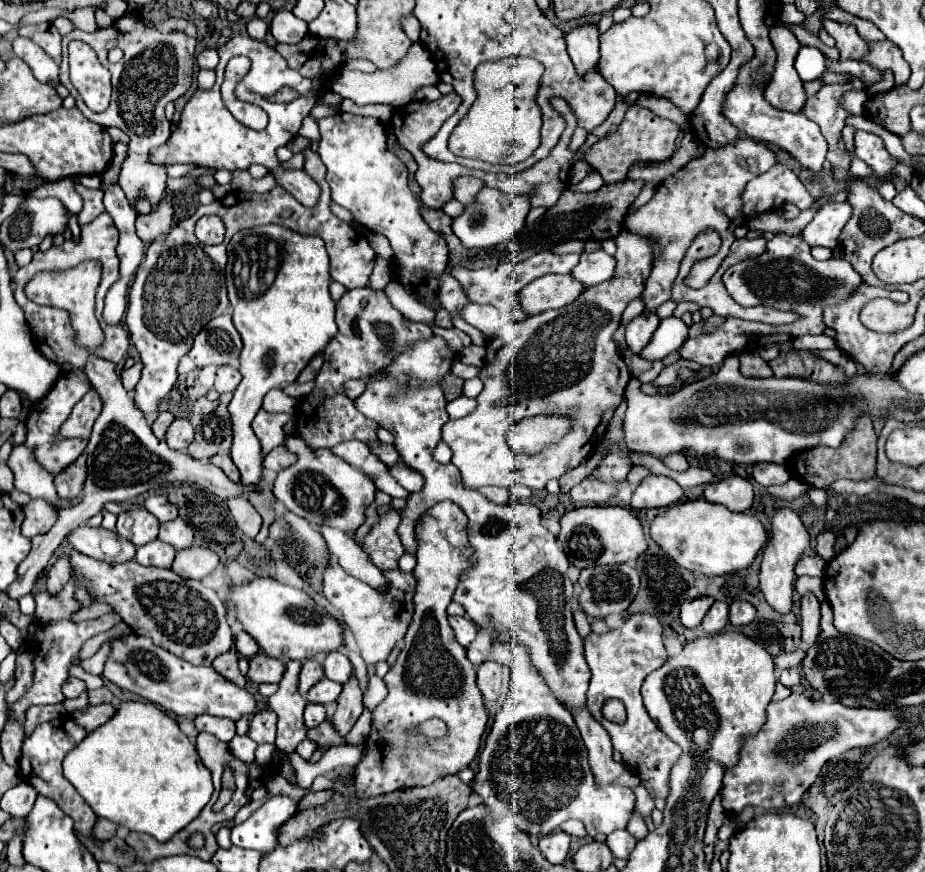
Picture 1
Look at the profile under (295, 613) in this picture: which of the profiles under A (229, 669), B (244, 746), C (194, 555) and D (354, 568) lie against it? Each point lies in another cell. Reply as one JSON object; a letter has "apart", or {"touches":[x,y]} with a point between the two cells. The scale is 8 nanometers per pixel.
{"A":"apart","B":"apart","C":"apart","D":"apart"}

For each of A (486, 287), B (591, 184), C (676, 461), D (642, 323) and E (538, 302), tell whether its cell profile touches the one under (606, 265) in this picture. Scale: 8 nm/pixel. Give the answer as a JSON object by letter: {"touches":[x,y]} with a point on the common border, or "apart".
{"A":{"touches":[575,265]},"B":"apart","C":"apart","D":"apart","E":{"touches":[577,280]}}

